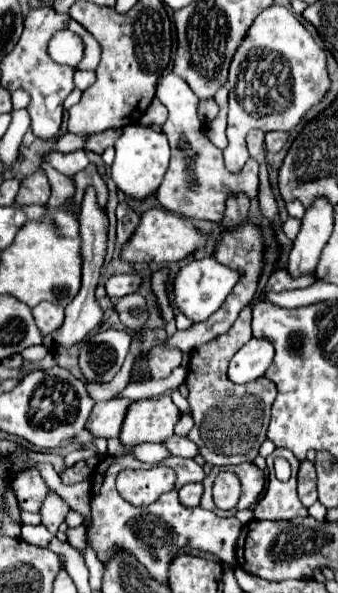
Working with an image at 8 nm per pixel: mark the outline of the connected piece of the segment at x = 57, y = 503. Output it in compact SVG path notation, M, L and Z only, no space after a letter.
M51 491L41 507L41 519L43 519L43 525L49 529L49 531L57 531L57 527L65 521L65 515L69 513L69 505L63 499Z

